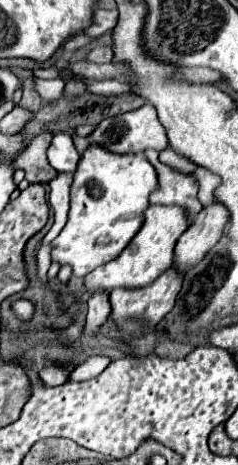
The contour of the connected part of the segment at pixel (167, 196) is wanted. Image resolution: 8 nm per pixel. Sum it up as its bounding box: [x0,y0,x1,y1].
[143,149,203,219]

